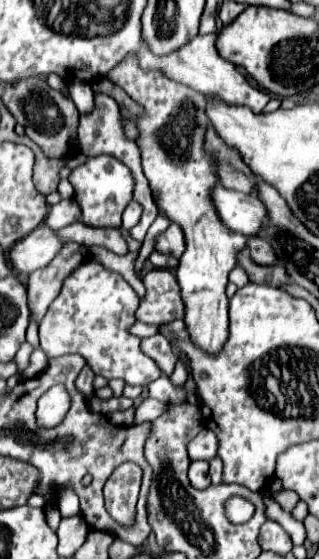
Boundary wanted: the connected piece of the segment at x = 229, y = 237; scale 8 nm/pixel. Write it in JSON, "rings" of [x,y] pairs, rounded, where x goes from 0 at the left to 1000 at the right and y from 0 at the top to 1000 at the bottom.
{"rings":[[[398,100],[398,107],[386,107],[386,114],[361,118],[361,125],[348,125],[335,132],[335,140],[379,154],[429,186],[448,190],[448,204],[423,211],[423,225],[436,233],[429,243],[429,261],[442,268],[442,286],[448,286],[448,308],[467,322],[486,365],[498,376],[517,379],[517,386],[561,401],[574,419],[580,419],[580,454],[561,462],[561,479],[555,479],[555,504],[567,512],[567,530],[580,540],[580,580],[586,590],[599,597],[599,608],[643,623],[649,630],[674,633],[699,623],[705,608],[712,608],[712,547],[718,537],[705,530],[705,515],[712,515],[712,494],[718,487],[737,479],[749,451],[768,447],[774,440],[774,426],[762,419],[724,415],[718,408],[699,408],[699,397],[687,394],[687,383],[674,379],[668,365],[661,365],[661,336],[674,336],[674,329],[687,329],[687,301],[680,301],[680,283],[643,268],[643,236],[655,229],[655,215],[649,215],[649,175],[605,161],[586,150],[567,150],[555,143],[536,143],[511,125],[448,125],[436,122],[436,107],[423,107],[423,100]]]}

